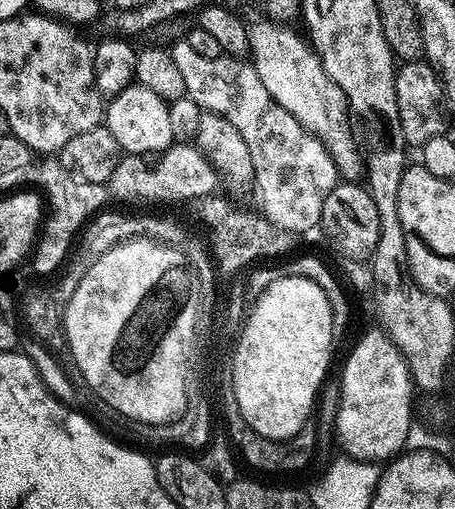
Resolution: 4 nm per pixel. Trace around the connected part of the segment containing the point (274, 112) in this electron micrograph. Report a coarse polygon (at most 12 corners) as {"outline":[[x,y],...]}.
{"outline":[[170,50],[186,97],[233,123],[269,223],[316,228],[340,180],[254,64]]}

